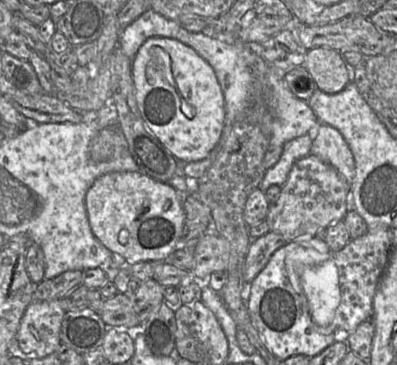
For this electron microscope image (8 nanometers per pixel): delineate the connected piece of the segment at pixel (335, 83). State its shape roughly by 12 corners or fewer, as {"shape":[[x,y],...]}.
{"shape":[[328,47],[309,49],[303,66],[325,93],[349,82],[346,61]]}

